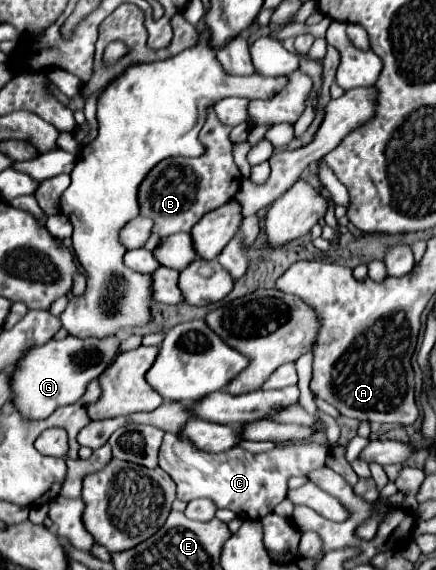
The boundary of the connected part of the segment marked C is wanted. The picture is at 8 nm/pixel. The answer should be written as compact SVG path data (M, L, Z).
M165 433L159 451L159 467L163 467L177 483L177 499L187 503L205 497L217 507L231 509L241 519L263 519L285 499L289 477L309 475L311 471L325 467L327 455L329 447L315 441L283 445L265 453L249 453L235 447L233 451L211 455L195 449L195 445L181 435Z

